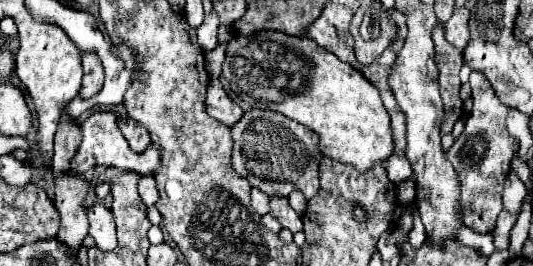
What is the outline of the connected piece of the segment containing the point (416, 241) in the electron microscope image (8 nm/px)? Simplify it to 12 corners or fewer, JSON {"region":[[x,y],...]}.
{"region":[[417,209],[411,211],[413,228],[408,235],[413,247],[420,247],[427,237]]}

